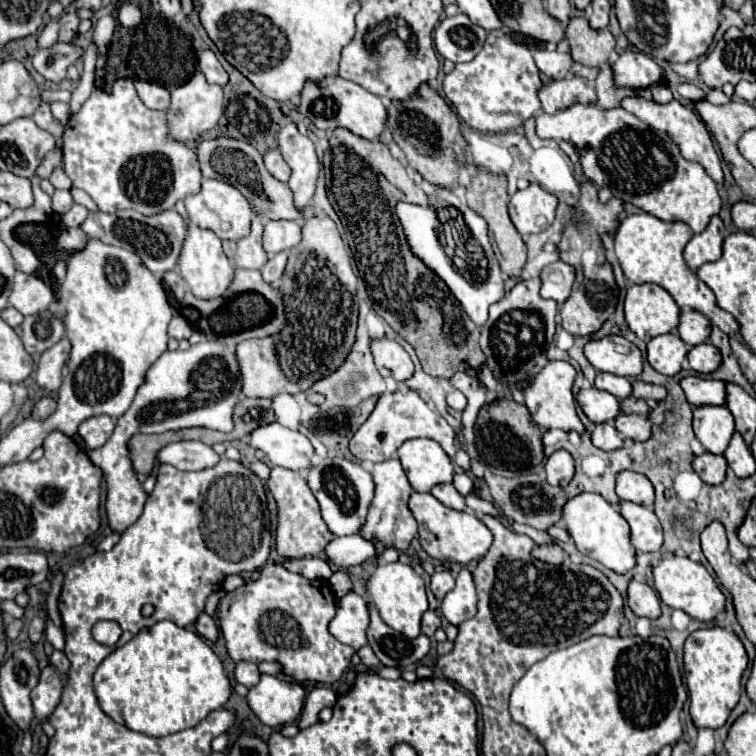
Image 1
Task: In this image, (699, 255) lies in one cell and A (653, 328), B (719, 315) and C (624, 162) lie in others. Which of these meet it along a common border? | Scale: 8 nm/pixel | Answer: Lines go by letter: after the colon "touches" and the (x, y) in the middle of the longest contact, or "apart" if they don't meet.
A: apart
B: touches (684, 258)
C: touches (707, 225)

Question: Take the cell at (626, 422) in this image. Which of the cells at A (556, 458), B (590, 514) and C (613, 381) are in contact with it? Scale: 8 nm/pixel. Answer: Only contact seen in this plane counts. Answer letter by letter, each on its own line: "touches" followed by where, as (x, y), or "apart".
A: apart
B: apart
C: apart

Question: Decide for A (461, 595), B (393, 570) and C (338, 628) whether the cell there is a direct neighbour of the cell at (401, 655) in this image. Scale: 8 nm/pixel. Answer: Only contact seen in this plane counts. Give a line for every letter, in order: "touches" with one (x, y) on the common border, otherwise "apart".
A: apart
B: touches (390, 625)
C: touches (368, 623)

